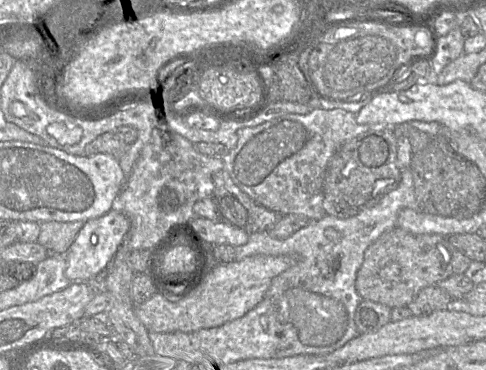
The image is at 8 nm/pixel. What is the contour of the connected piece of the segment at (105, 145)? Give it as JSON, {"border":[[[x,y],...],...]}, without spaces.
{"border":[[[123,126],[116,130],[105,132],[89,142],[79,156],[95,154],[113,155],[119,163],[119,158],[137,138],[137,131],[130,126]]]}

